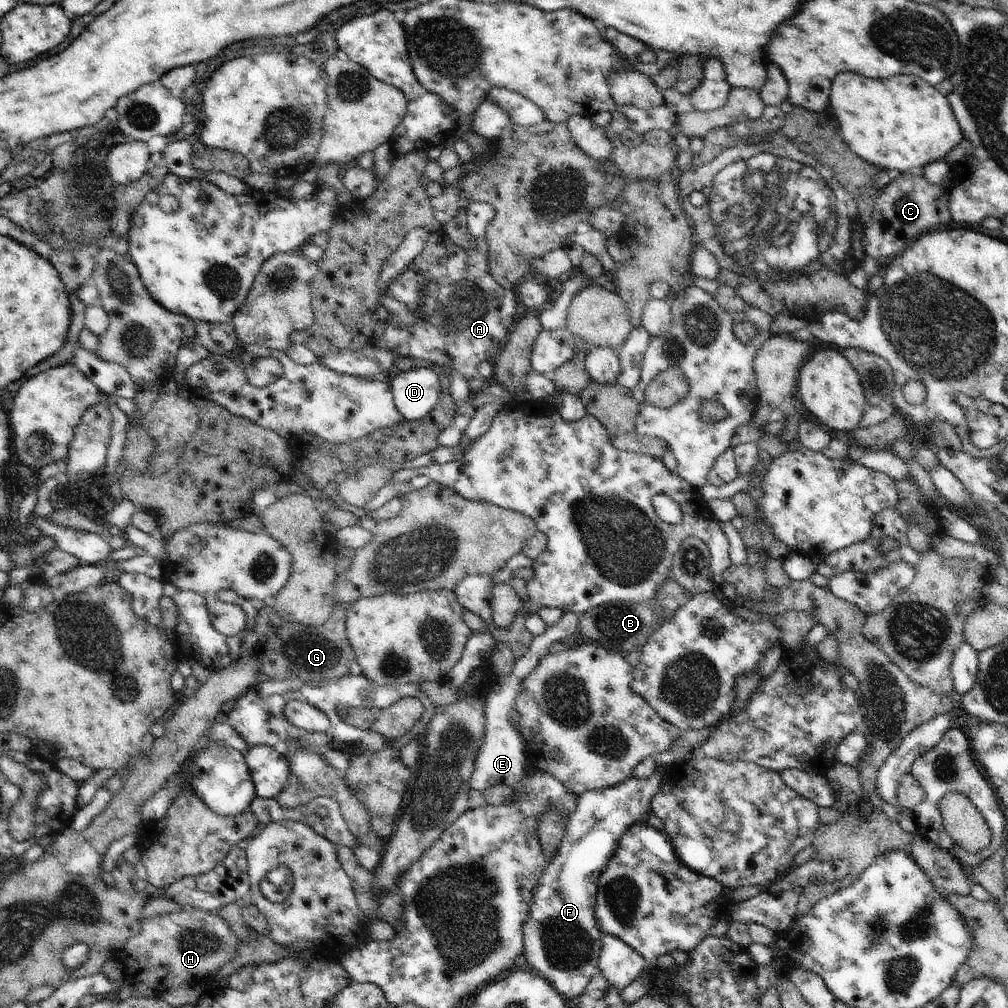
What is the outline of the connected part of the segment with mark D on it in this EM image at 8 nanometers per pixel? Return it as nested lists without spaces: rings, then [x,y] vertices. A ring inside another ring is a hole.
[[[411,368],[390,379],[393,403],[406,421],[421,419],[438,402],[441,380],[432,368]]]

